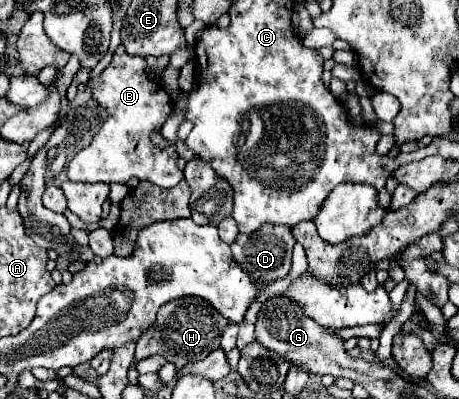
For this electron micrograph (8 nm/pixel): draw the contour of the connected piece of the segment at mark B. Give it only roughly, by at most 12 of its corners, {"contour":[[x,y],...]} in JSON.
{"contour":[[123,46],[91,80],[107,120],[69,166],[71,182],[183,172],[151,144],[171,98]]}

